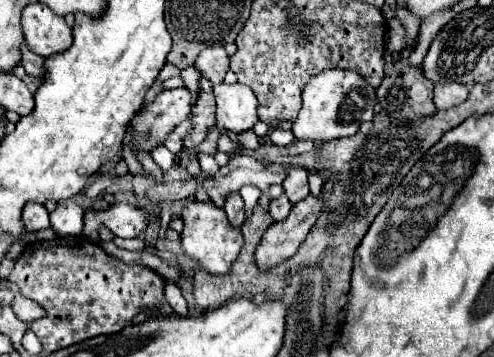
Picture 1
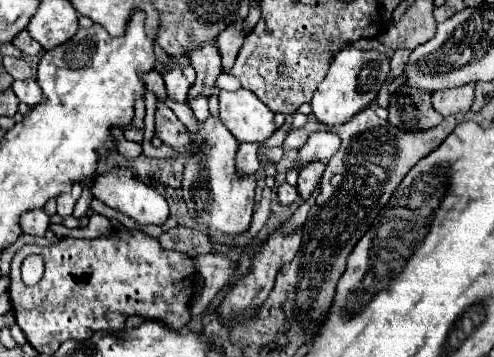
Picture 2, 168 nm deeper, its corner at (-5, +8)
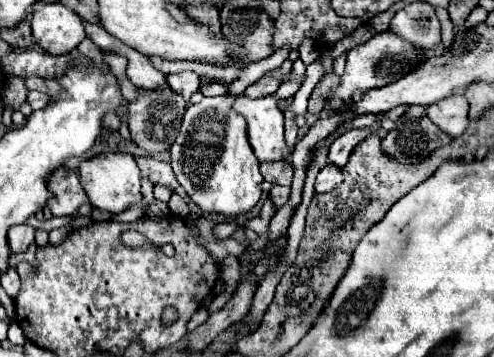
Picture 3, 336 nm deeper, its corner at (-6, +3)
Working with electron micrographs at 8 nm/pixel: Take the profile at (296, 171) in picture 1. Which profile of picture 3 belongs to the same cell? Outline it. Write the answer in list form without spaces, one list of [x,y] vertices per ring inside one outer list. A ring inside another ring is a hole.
[[[327,163],[327,165],[319,171],[319,175],[317,175],[315,191],[317,191],[317,193],[327,193],[327,191],[331,191],[331,189],[337,189],[341,183],[343,183],[341,169],[339,169],[337,165]]]

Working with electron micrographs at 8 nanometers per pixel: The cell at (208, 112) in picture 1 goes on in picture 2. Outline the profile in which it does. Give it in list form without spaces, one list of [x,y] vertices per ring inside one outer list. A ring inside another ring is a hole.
[[[206,42],[198,52],[190,54],[190,62],[196,70],[196,82],[190,88],[188,104],[198,96],[212,96],[216,92],[216,78],[222,74],[220,54],[216,42]]]

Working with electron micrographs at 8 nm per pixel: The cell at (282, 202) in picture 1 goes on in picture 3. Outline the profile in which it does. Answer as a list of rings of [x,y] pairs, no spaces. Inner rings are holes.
[[[273,185],[271,191],[269,191],[269,199],[273,203],[273,211],[279,211],[287,199],[289,199],[289,193],[291,193],[291,187],[281,187],[281,185]]]

